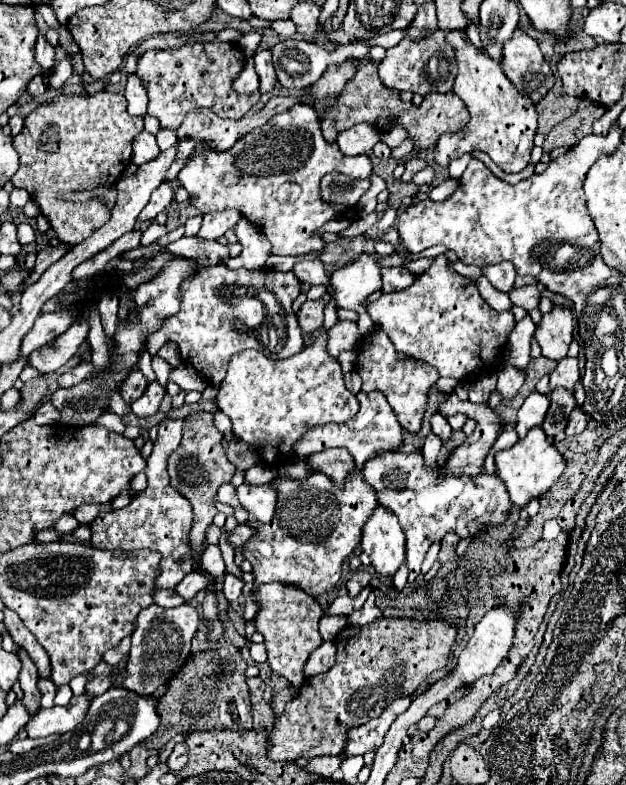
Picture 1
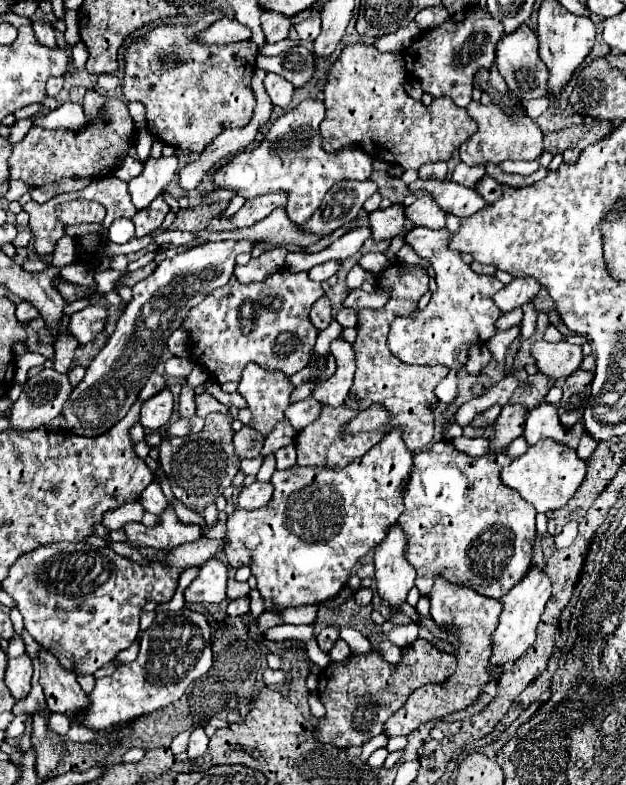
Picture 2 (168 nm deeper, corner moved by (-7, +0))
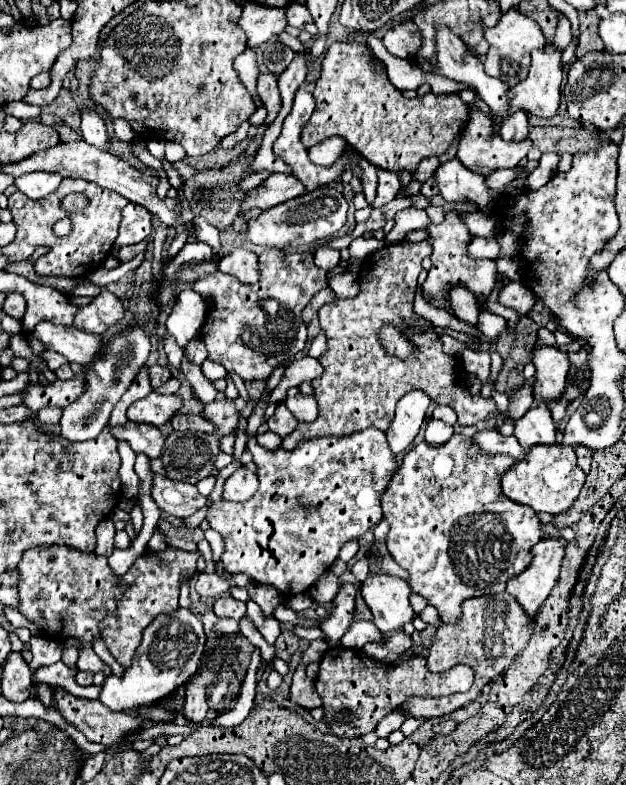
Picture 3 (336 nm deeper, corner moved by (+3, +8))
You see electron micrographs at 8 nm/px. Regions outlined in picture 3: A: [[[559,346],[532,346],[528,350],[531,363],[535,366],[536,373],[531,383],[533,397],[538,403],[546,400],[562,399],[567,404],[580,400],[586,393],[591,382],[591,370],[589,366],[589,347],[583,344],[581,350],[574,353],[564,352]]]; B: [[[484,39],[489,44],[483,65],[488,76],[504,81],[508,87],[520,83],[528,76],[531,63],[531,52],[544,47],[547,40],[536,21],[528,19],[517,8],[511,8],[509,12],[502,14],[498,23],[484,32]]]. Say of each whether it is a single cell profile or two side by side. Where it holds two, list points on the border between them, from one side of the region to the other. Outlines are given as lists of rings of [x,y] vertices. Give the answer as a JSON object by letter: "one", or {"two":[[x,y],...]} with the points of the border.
{"A":{"two":[[569,354],[569,367],[563,392],[559,396],[560,398]]},"B":"one"}

